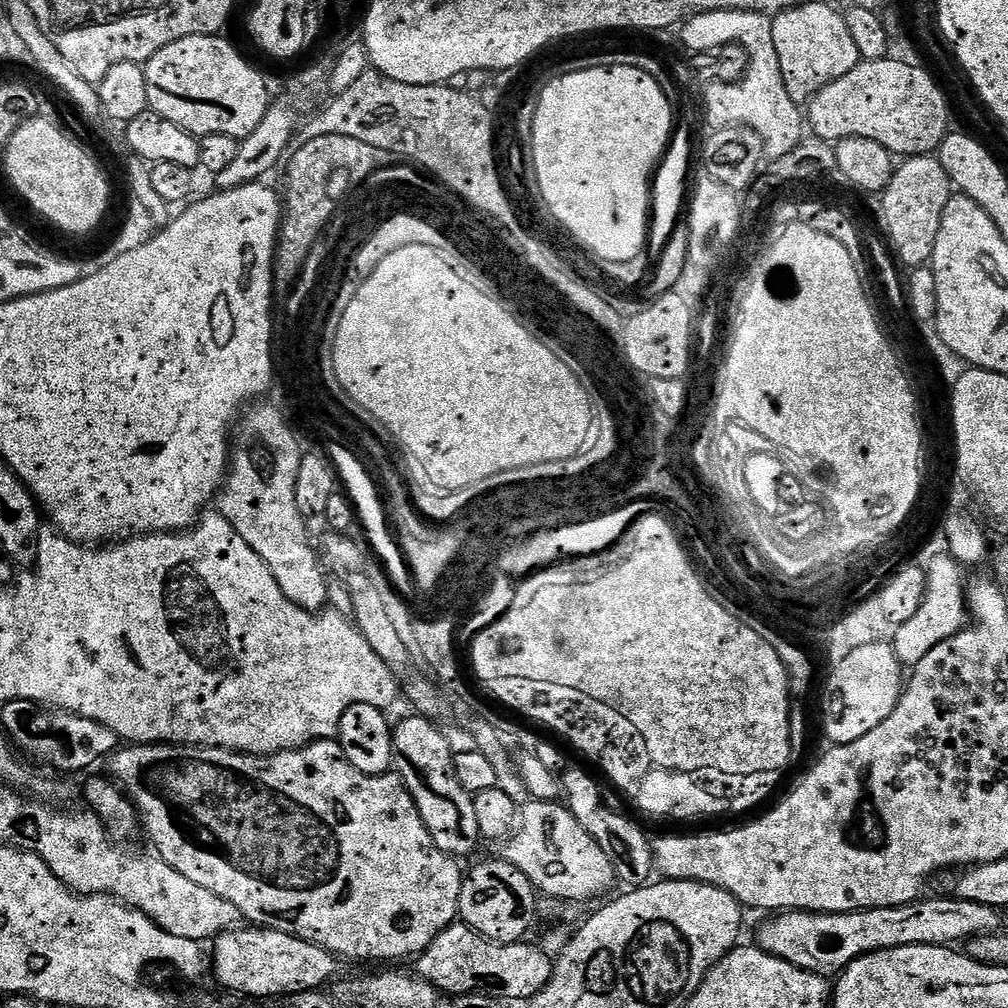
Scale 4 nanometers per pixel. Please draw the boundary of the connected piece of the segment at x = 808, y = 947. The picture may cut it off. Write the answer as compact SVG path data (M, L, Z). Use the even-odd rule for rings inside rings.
M940 894L937 900L927 900L927 898L921 898L916 900L912 904L903 904L902 906L894 906L893 908L862 908L859 912L802 912L799 910L785 910L779 914L773 915L760 928L760 933L757 934L755 943L764 952L768 952L772 956L782 958L786 962L790 962L794 966L798 966L802 970L807 972L818 972L821 974L839 974L843 972L844 967L850 962L854 962L859 956L864 956L867 952L877 952L878 950L890 950L891 948L897 948L898 946L914 946L915 944L942 944L945 946L954 946L958 944L958 940L961 942L967 942L974 936L991 936L1001 931L1002 924L1000 924L1001 913L995 908L991 908L990 905L982 905L974 901L966 901L960 899L953 899L952 896L947 894Z

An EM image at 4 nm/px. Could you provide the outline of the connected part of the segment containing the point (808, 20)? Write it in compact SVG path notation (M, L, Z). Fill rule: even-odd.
M805 2L797 8L775 13L771 21L772 45L778 56L782 82L786 94L798 106L807 105L813 93L842 78L842 74L861 61L858 46L854 46L854 38L850 38L850 30L846 30L843 15L828 4Z

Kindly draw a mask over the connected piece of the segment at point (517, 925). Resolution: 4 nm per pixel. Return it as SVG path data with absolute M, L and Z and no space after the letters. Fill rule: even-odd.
M503 859L488 860L480 864L472 873L464 876L464 884L460 888L460 914L459 919L467 928L472 928L478 935L485 936L499 944L519 944L532 928L532 919L538 916L538 896L532 883L511 864Z

